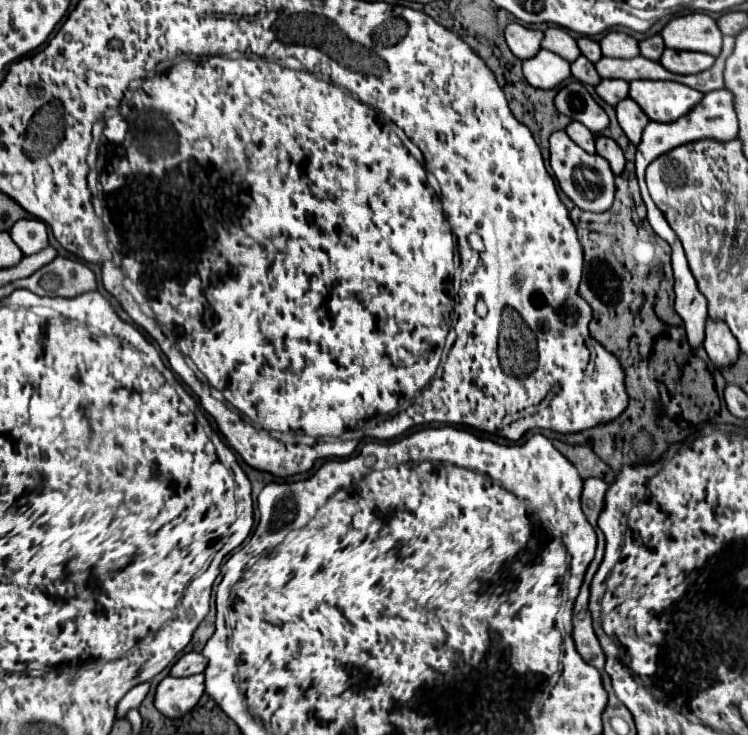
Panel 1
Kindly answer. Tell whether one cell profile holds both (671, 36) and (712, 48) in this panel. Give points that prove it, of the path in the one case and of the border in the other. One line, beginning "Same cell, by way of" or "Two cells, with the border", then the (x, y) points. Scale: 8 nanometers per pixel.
Same cell, by way of (691, 42)

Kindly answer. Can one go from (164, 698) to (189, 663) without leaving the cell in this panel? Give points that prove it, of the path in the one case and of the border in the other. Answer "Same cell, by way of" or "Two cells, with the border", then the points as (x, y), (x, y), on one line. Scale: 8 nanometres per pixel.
Two cells, with the border (170, 674), (176, 678), (188, 677), (196, 674), (204, 674)

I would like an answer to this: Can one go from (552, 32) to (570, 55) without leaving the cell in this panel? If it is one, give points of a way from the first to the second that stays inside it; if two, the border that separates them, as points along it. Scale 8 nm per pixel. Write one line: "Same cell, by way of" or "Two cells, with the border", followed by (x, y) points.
Same cell, by way of (562, 44)

